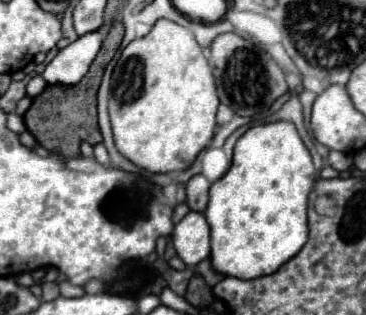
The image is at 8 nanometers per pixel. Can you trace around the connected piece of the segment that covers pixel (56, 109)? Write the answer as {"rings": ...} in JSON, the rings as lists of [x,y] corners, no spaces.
{"rings":[[[113,20],[107,38],[103,40],[103,46],[97,54],[97,58],[93,60],[87,76],[79,82],[79,86],[73,88],[63,88],[63,86],[47,86],[45,92],[41,92],[37,98],[33,98],[31,108],[25,112],[23,120],[27,130],[35,136],[35,140],[47,148],[53,150],[61,156],[81,156],[81,142],[89,142],[89,144],[101,144],[101,132],[97,126],[97,90],[105,72],[105,66],[111,62],[111,58],[115,56],[115,52],[121,46],[123,40],[123,24],[119,20]]]}

